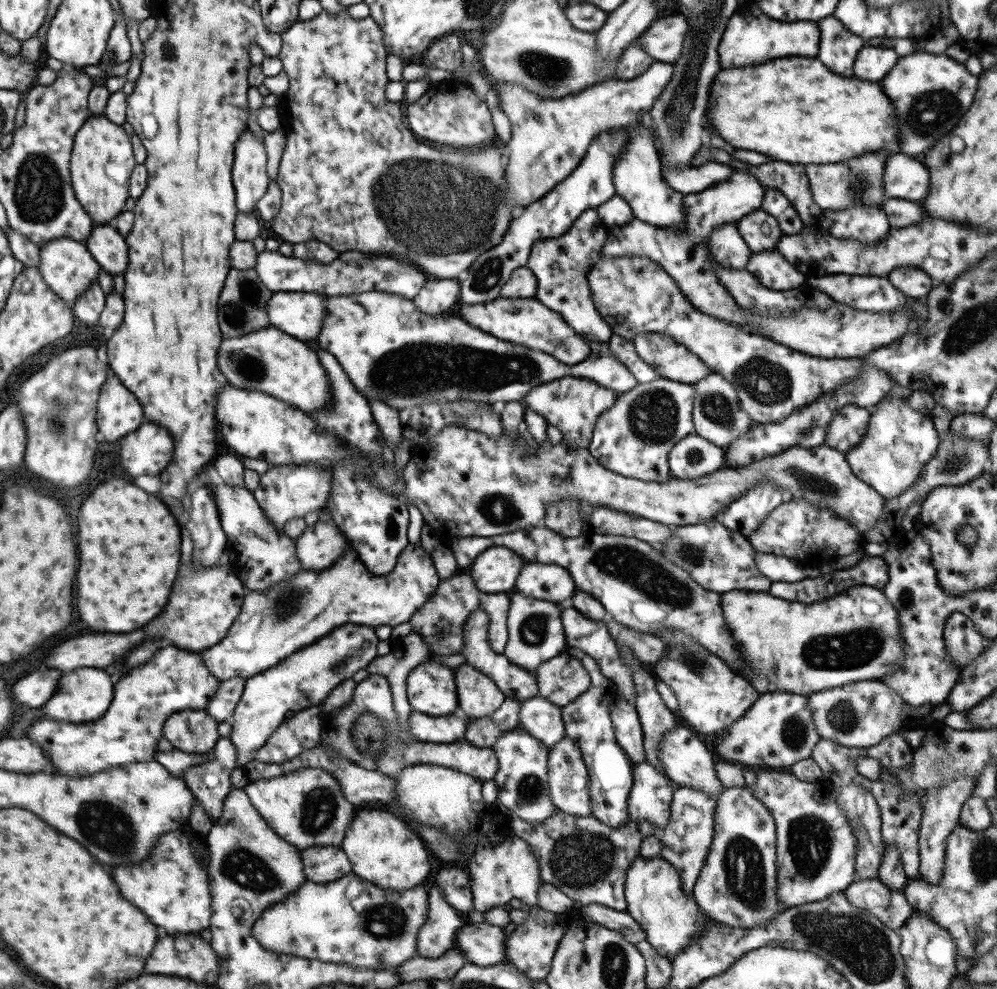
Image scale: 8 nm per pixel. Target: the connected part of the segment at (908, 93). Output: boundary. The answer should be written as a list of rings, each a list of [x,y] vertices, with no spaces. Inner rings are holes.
[[[915,51],[898,57],[893,68],[881,80],[881,90],[895,106],[901,152],[907,156],[917,156],[933,146],[941,136],[945,136],[967,112],[977,91],[977,81],[978,77],[970,74],[963,63],[945,54]]]

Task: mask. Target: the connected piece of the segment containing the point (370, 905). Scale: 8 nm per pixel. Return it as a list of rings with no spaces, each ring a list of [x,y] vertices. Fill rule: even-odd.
[[[353,872],[333,882],[305,881],[296,891],[262,912],[251,928],[252,938],[264,950],[275,954],[345,964],[354,968],[394,968],[416,956],[417,932],[427,920],[428,898],[423,886],[409,890],[382,889],[355,878]]]

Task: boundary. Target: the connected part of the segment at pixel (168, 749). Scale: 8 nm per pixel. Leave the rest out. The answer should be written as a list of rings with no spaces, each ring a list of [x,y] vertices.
[[[164,738],[157,739],[155,754],[153,754],[154,760],[161,764],[169,774],[180,779],[186,768],[202,763],[209,757],[212,757],[209,752],[203,755],[183,753]]]

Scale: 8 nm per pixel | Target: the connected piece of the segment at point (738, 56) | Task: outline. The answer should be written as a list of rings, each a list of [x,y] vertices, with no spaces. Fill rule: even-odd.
[[[749,6],[737,18],[736,11],[724,28],[718,40],[719,66],[721,68],[739,68],[739,66],[757,66],[771,58],[779,56],[815,57],[819,44],[819,27],[813,21],[779,22],[765,16],[757,6]]]

